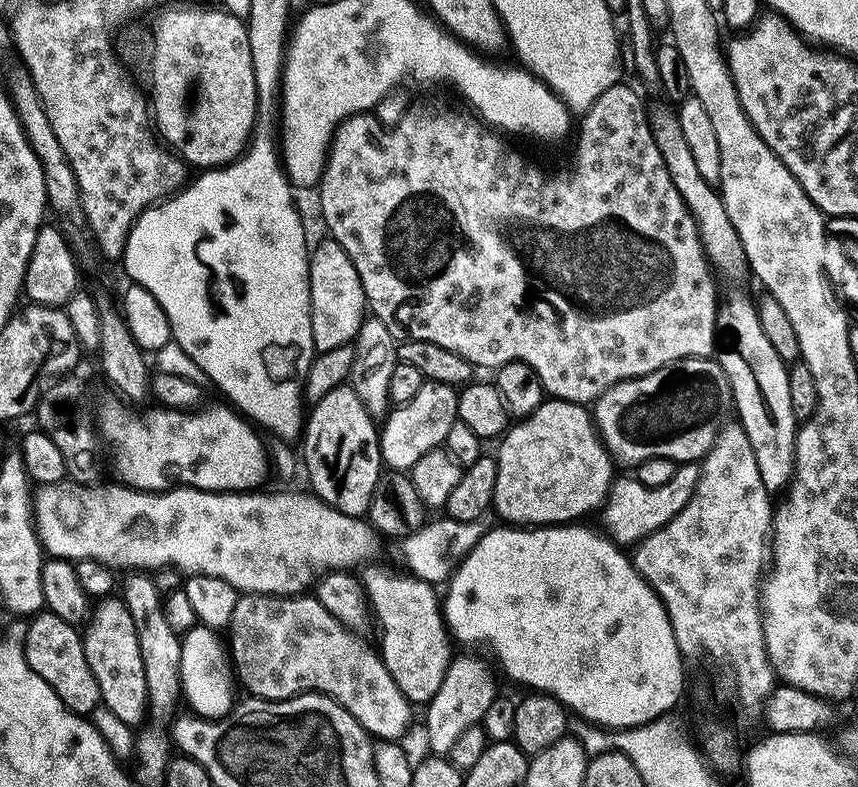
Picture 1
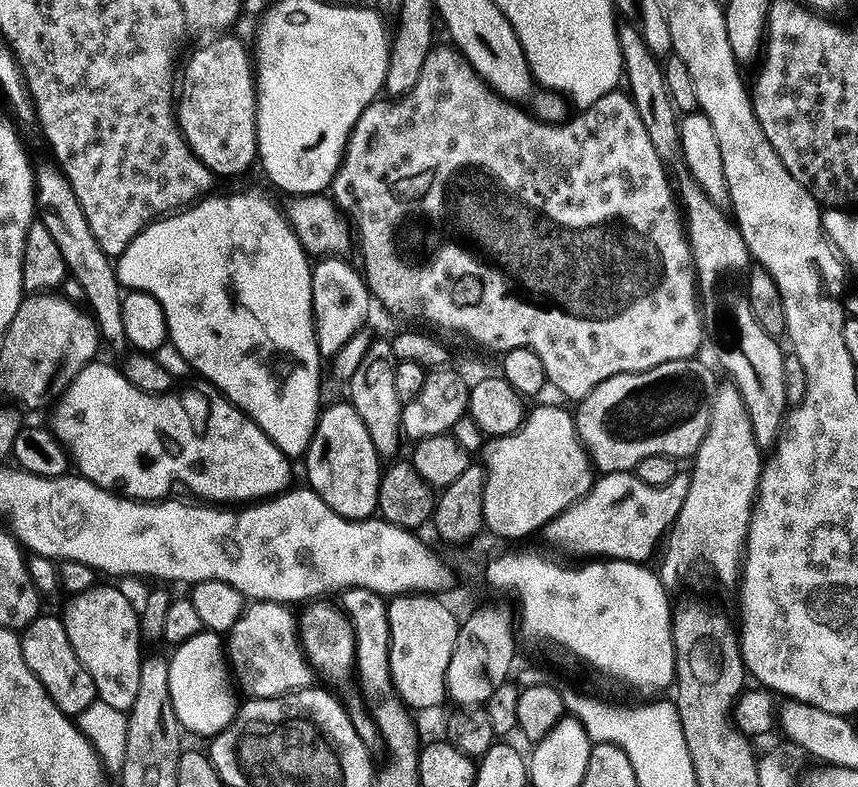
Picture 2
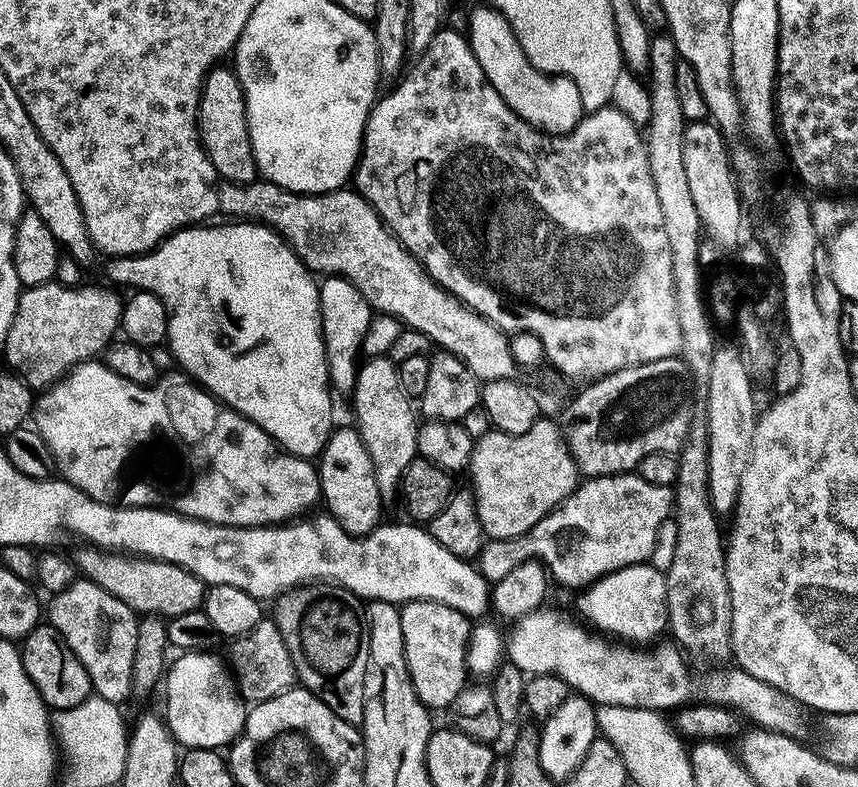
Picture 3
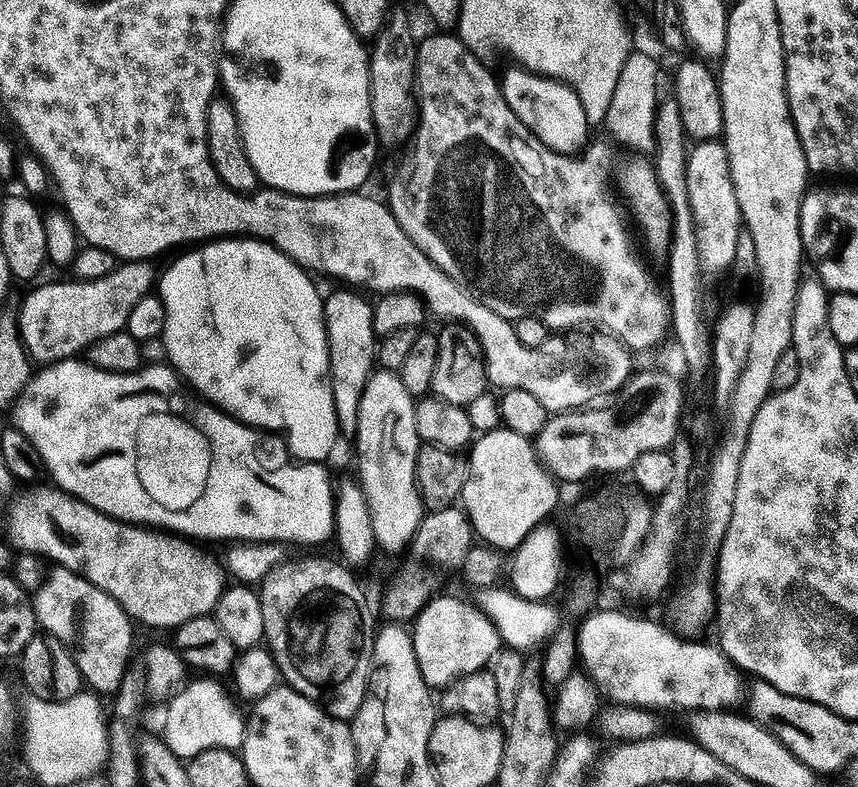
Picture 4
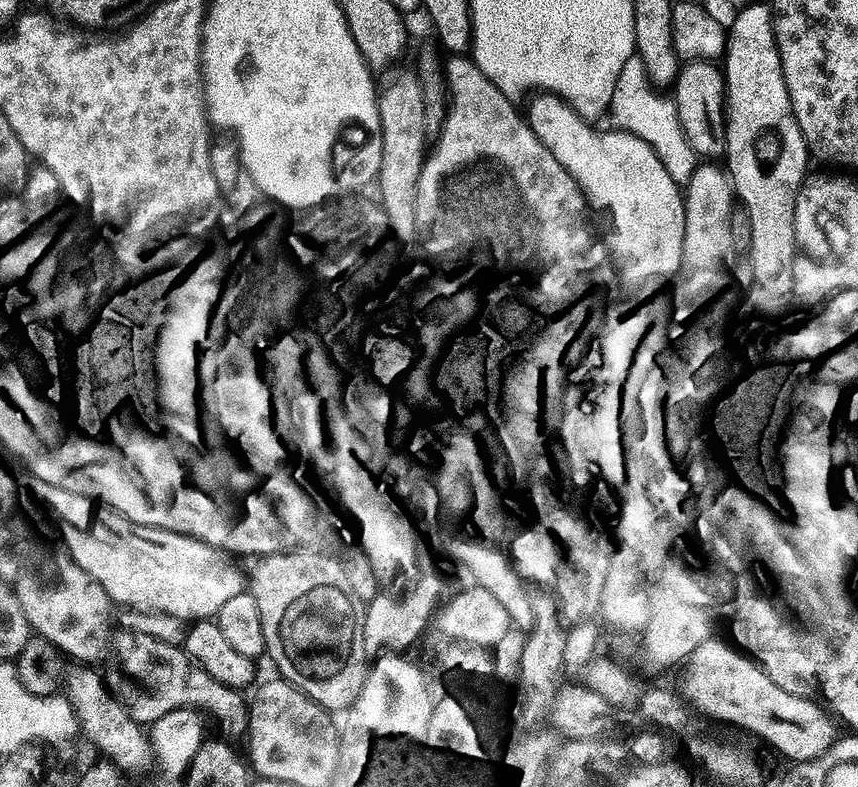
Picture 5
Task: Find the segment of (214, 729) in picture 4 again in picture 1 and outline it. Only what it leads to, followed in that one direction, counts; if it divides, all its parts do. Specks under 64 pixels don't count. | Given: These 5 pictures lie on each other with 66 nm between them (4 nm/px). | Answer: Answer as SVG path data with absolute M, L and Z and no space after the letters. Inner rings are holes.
M196 626L182 640L180 686L183 699L191 711L202 720L223 720L238 703L238 680L227 643L220 641L221 633L211 628Z

